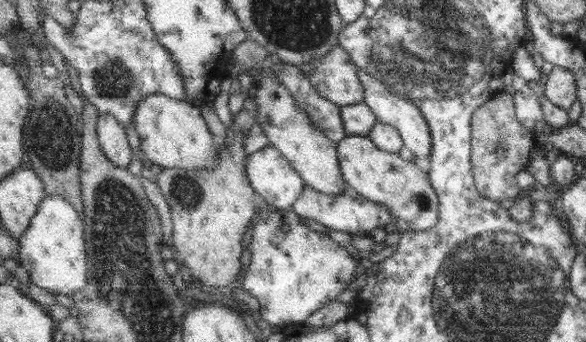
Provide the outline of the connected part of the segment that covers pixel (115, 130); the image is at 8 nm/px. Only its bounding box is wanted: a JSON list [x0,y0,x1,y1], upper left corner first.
[98,114,134,168]

